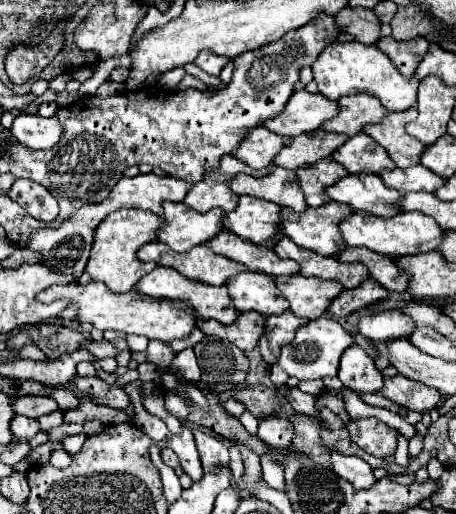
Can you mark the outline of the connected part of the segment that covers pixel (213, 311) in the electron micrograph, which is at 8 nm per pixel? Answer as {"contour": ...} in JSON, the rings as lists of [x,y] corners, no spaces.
{"contour":[[[155,267],[151,273],[147,273],[137,285],[135,289],[141,293],[141,295],[147,295],[147,297],[153,297],[153,299],[171,299],[171,301],[185,301],[193,307],[195,315],[199,315],[201,319],[217,319],[219,323],[223,325],[229,325],[235,321],[237,317],[237,311],[229,299],[229,293],[227,293],[227,287],[221,285],[221,287],[213,287],[213,285],[205,285],[205,283],[199,283],[199,281],[189,281],[189,279],[183,279],[175,269],[171,267]]]}

